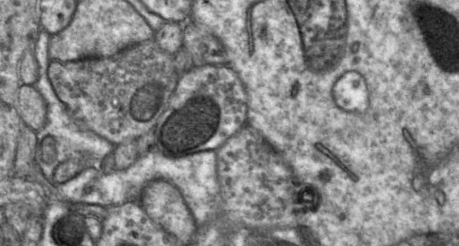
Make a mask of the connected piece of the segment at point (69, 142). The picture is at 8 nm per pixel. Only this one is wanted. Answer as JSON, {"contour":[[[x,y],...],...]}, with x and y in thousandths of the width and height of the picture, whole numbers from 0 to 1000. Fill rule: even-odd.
{"contour":[[[87,118],[81,163],[72,191],[72,215],[83,256],[83,321],[72,350],[76,350],[76,358],[92,386],[102,439],[100,500],[87,528],[78,533],[76,654],[89,683],[98,724],[113,740],[120,687],[131,663],[137,663],[159,638],[194,638],[196,679],[218,683],[218,663],[222,650],[233,630],[246,626],[251,589],[200,533],[176,528],[155,480],[144,431],[124,394],[102,297],[109,252],[105,224],[109,150],[109,134],[96,118]],[[105,553],[111,553],[120,565],[120,642],[111,659],[98,659],[92,650],[89,589],[94,565]]]}

